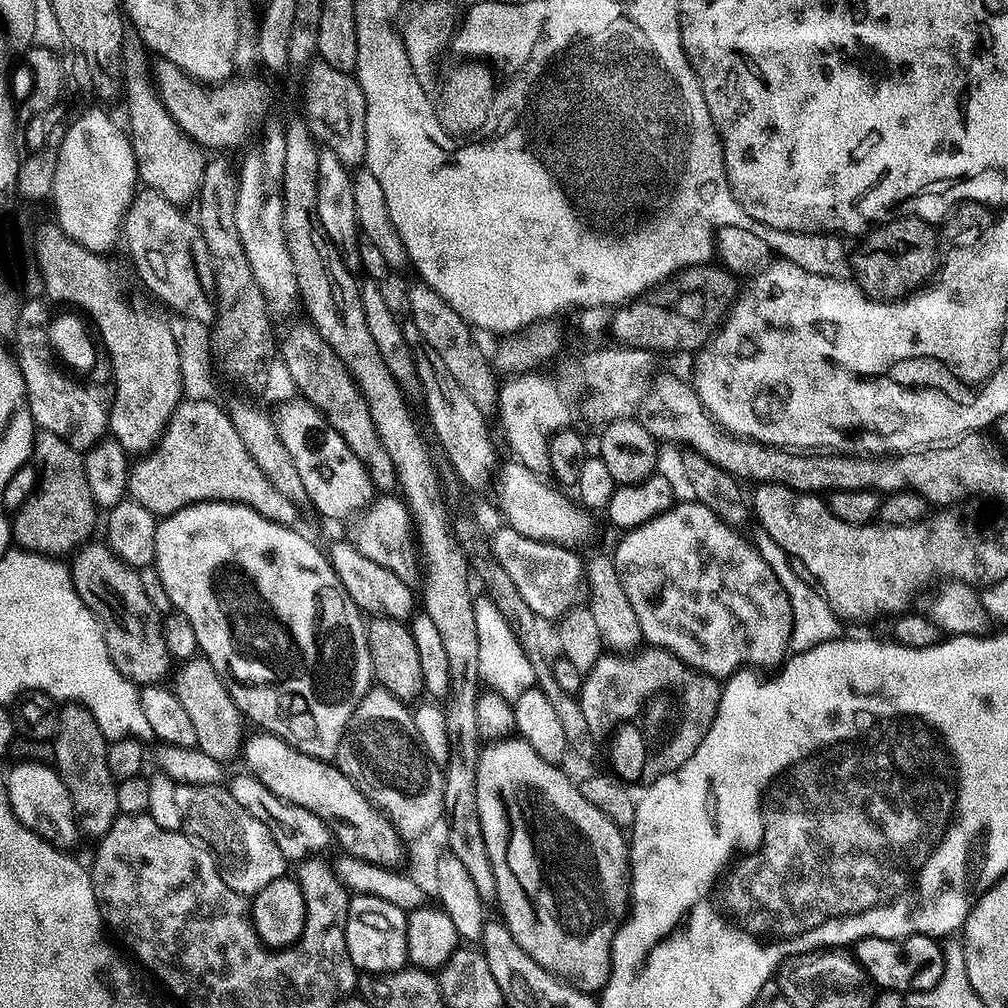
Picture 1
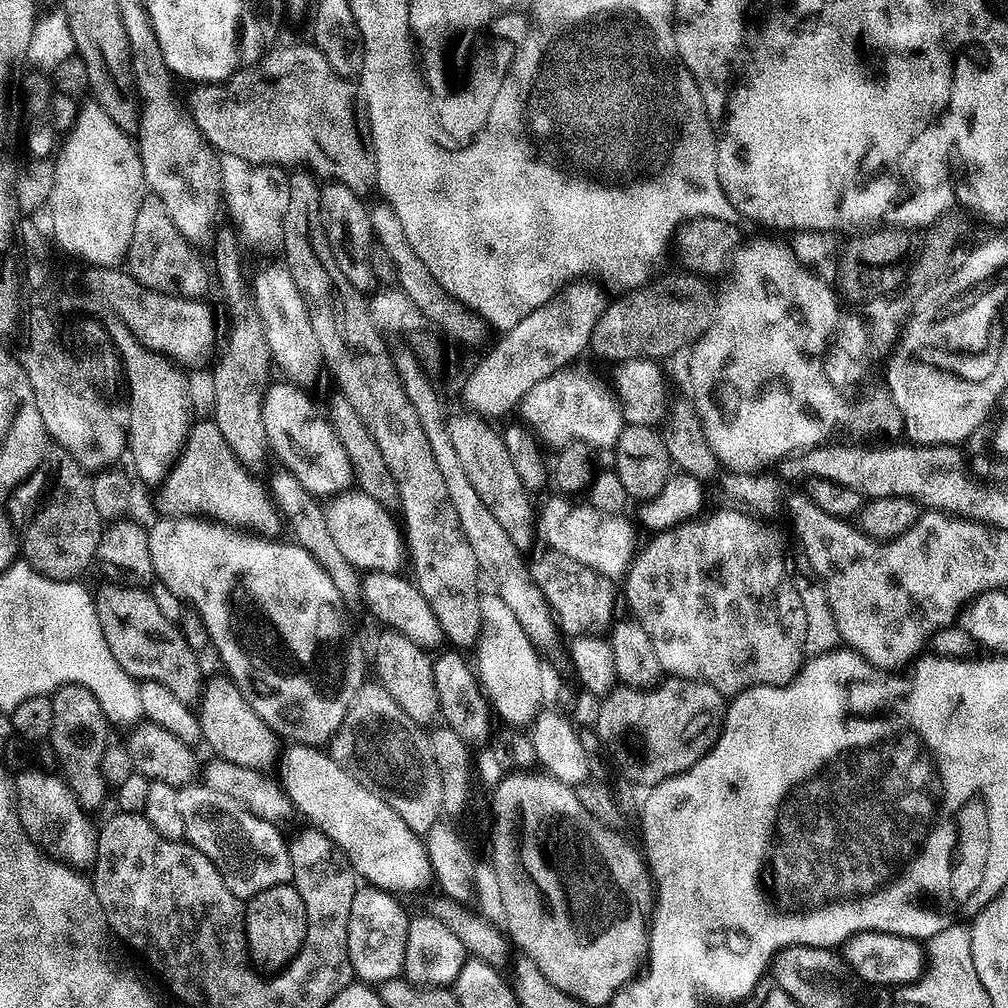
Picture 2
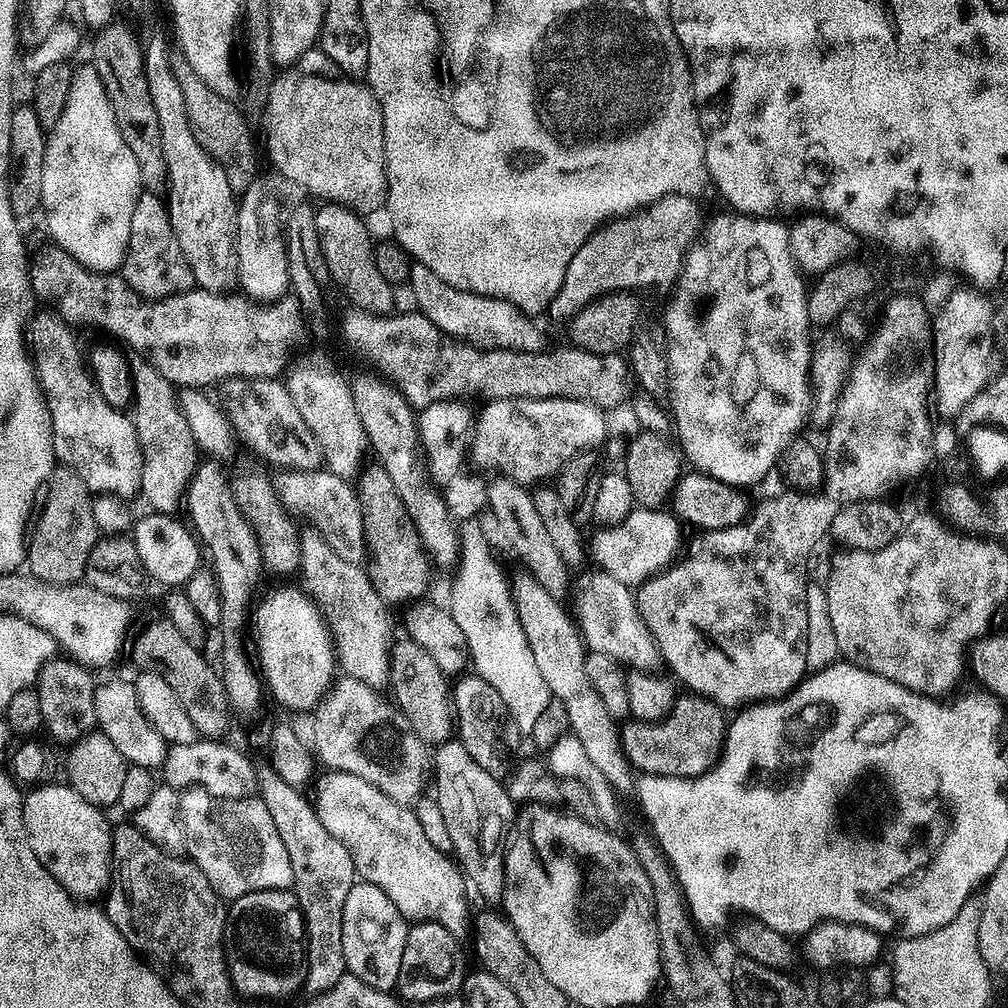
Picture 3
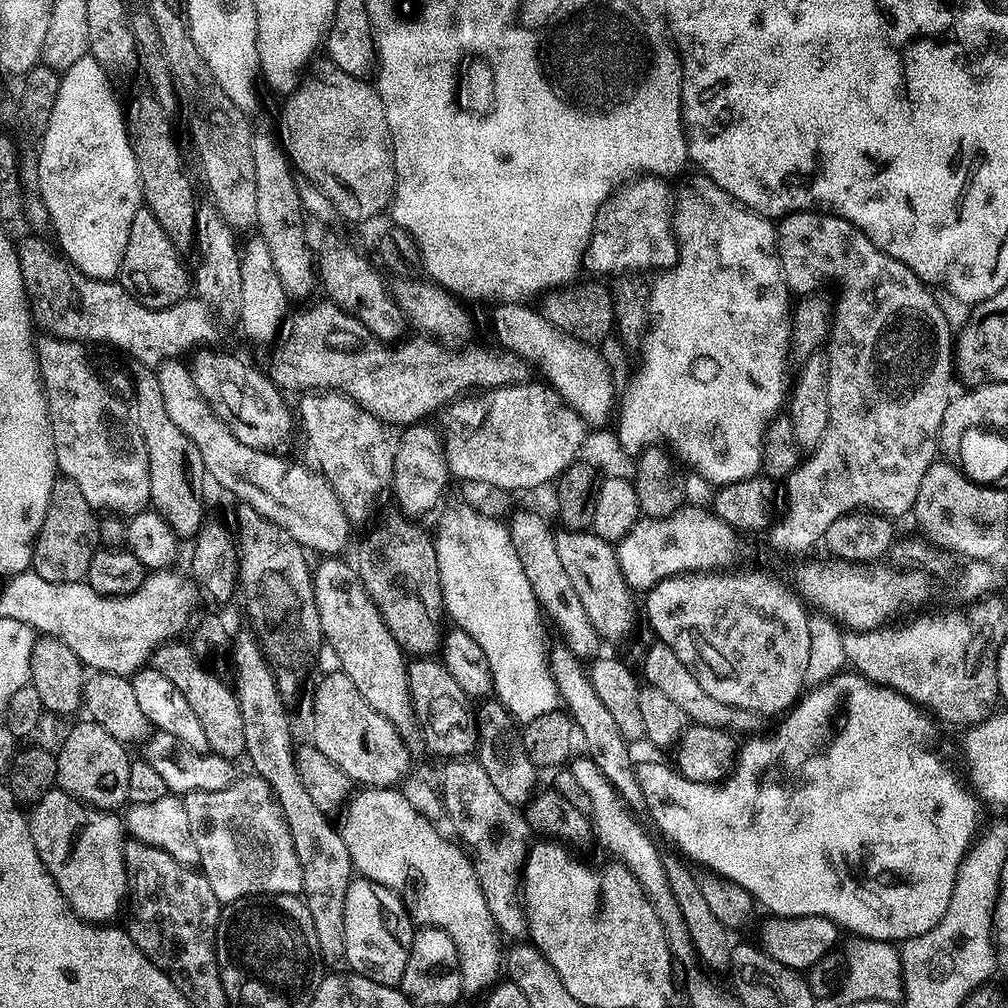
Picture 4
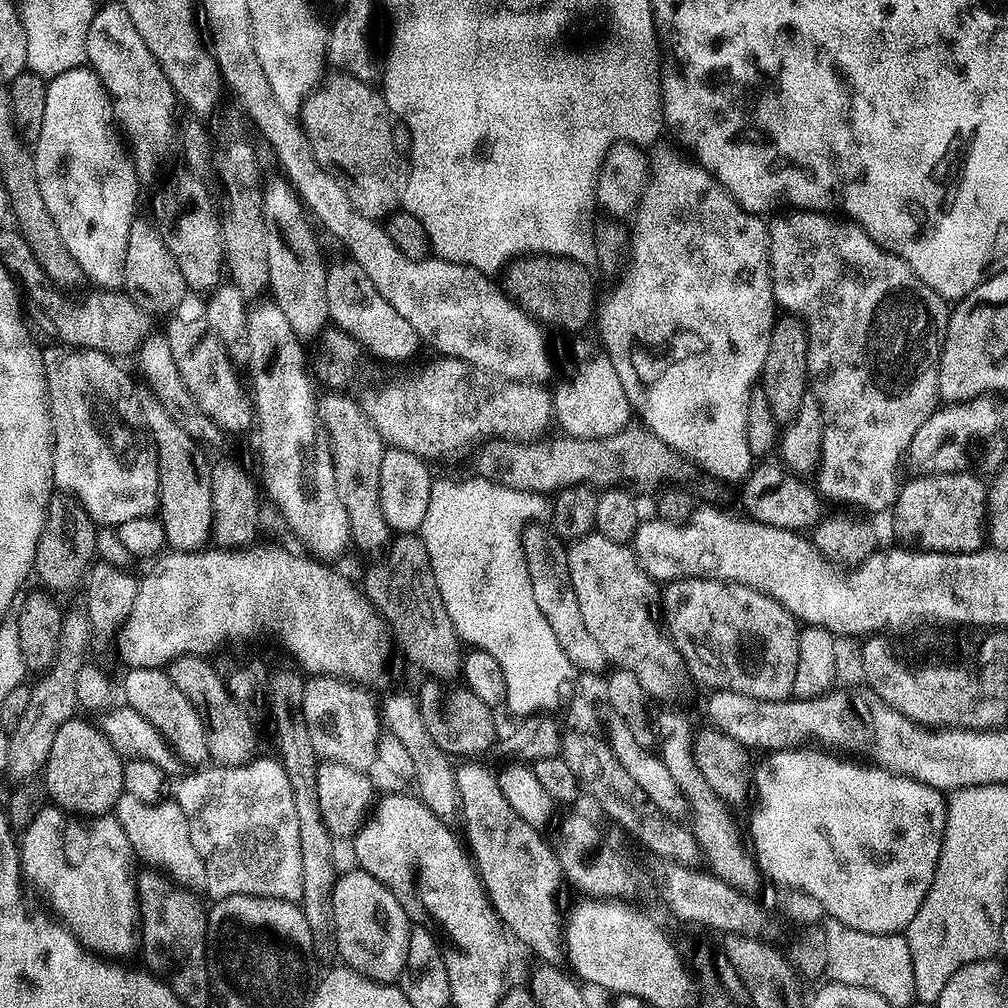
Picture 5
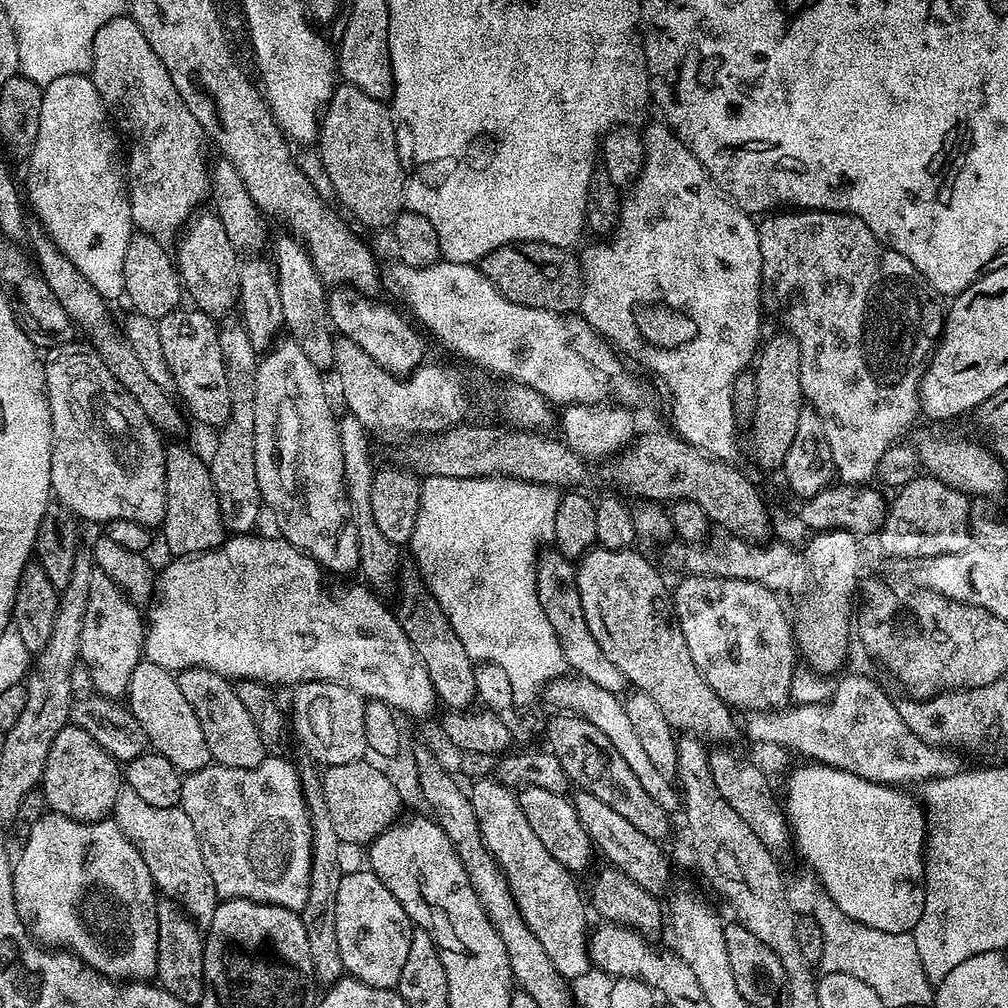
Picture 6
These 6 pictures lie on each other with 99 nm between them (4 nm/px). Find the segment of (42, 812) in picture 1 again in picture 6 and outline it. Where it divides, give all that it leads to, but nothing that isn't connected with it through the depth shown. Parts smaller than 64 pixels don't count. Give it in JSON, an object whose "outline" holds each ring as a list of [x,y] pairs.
{"outline":[[[51,810],[45,811],[43,816],[27,829],[28,841],[24,844],[24,849],[14,860],[12,869],[12,889],[14,890],[14,902],[20,915],[20,920],[28,928],[28,933],[39,940],[41,944],[53,950],[67,950],[73,956],[77,956],[84,964],[89,964],[95,972],[101,972],[110,980],[121,982],[148,982],[155,977],[156,963],[158,962],[158,918],[156,917],[156,905],[158,903],[158,889],[152,882],[152,875],[142,862],[142,854],[122,834],[122,830],[116,824],[116,821],[109,818],[107,820],[96,820],[93,824],[84,824],[80,820],[71,820],[62,814]]]}

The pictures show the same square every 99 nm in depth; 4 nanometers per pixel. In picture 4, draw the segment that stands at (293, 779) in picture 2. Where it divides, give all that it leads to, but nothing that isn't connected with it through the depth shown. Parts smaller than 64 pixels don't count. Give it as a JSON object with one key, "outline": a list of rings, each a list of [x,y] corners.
{"outline":[[[368,786],[358,792],[349,799],[343,813],[344,825],[339,825],[338,828],[340,837],[346,842],[346,850],[350,850],[353,869],[363,879],[386,886],[386,890],[390,890],[402,901],[405,910],[417,925],[446,930],[446,934],[454,938],[454,946],[458,950],[465,993],[487,993],[501,979],[506,952],[503,947],[500,949],[502,933],[490,914],[490,906],[486,906],[486,898],[482,898],[482,886],[478,886],[478,874],[474,874],[474,866],[468,853],[459,843],[451,844],[436,829],[437,825],[433,821],[428,820],[411,805],[403,791],[395,787]]]}

